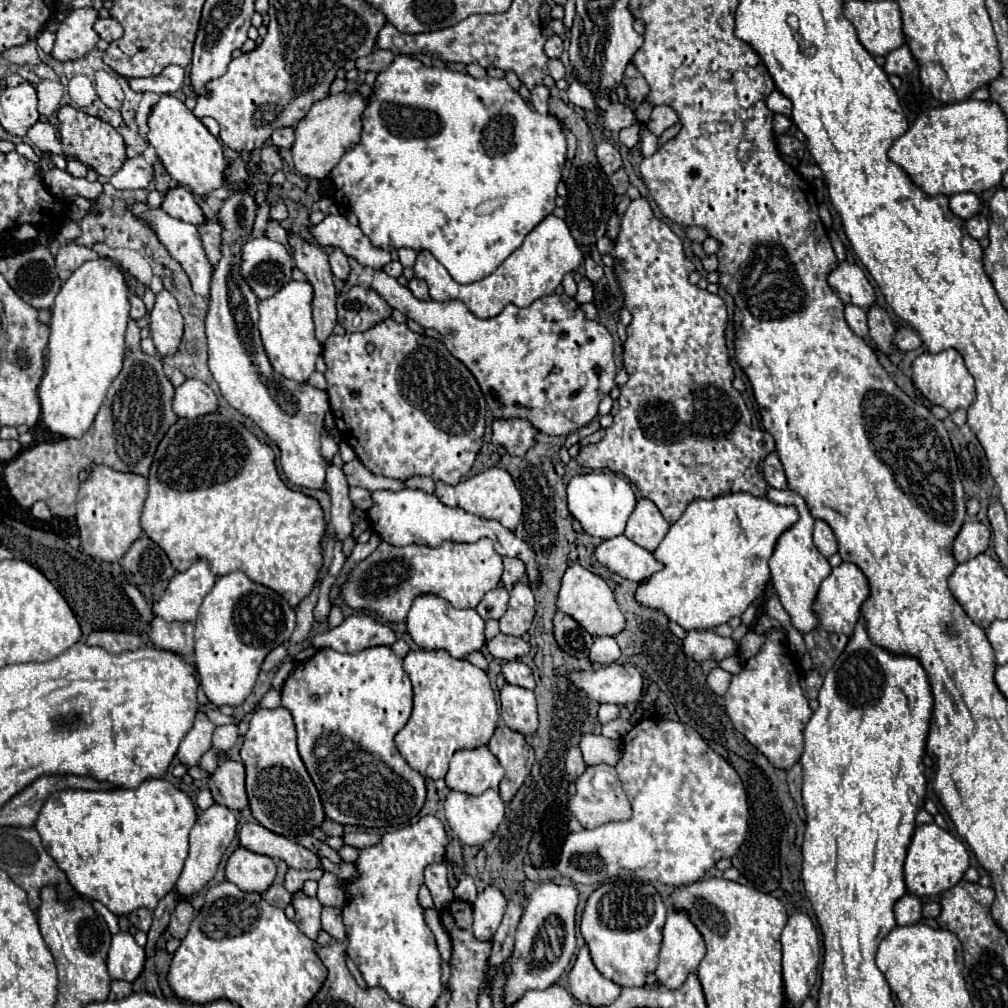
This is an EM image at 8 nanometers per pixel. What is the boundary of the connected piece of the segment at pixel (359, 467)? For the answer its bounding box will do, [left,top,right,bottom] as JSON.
[343,459,405,493]

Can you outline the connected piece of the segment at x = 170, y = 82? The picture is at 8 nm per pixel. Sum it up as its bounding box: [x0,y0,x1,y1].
[129,65,185,95]

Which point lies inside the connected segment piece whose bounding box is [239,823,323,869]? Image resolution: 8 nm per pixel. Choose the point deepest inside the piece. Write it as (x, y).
(254, 837)

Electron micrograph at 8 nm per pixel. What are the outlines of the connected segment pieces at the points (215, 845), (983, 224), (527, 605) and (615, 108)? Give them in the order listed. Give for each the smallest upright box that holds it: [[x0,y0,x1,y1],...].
[[175,803,237,899],[965,215,989,239],[499,579,535,637],[597,97,637,131]]

